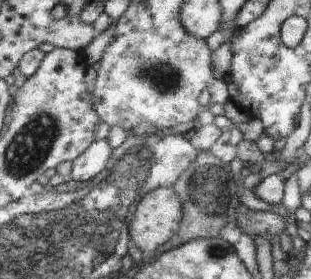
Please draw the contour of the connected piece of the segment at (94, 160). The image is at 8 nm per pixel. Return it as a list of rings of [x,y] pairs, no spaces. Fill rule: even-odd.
[[[109,138],[97,140],[94,145],[74,161],[74,181],[95,181],[105,170],[110,167],[110,161],[114,157],[114,147]]]

